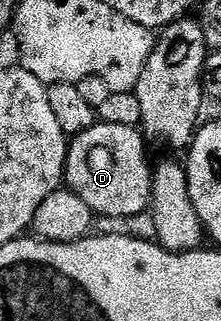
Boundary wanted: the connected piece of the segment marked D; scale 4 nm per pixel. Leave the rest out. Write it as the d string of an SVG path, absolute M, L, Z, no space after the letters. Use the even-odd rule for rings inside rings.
M99 121L88 132L73 135L66 151L65 185L95 215L106 218L134 218L137 214L145 215L150 205L150 184L152 181L152 162L146 159L147 139L135 127L124 124L110 124Z

